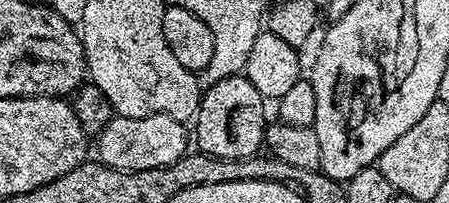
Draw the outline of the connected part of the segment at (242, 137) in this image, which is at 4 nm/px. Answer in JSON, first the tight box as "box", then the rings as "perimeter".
{"box":[194,74,264,160],"perimeter":[[[243,74],[211,81],[203,89],[200,108],[194,117],[195,147],[214,158],[241,160],[247,156],[257,155],[264,142],[264,107],[264,96],[258,94],[258,90],[254,90],[254,82],[250,82]]]}

